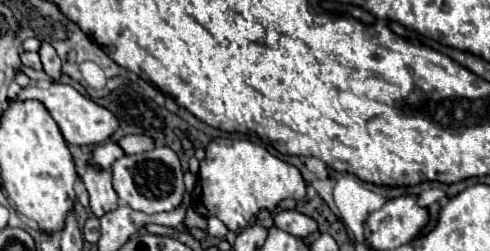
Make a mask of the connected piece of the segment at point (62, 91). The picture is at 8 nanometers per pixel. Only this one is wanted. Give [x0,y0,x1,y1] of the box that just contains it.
[17,81,117,145]

